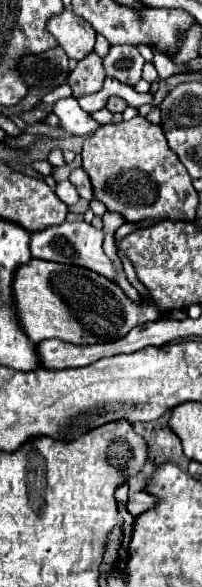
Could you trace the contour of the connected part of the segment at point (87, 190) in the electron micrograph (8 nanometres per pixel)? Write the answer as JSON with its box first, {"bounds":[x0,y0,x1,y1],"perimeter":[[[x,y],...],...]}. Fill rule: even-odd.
{"bounds":[69,167,93,201],"perimeter":[[[81,167],[75,169],[75,171],[71,173],[69,181],[79,189],[79,195],[81,195],[83,199],[91,201],[91,197],[93,197],[93,195],[91,195],[91,179],[87,177],[87,171],[83,171]]]}

